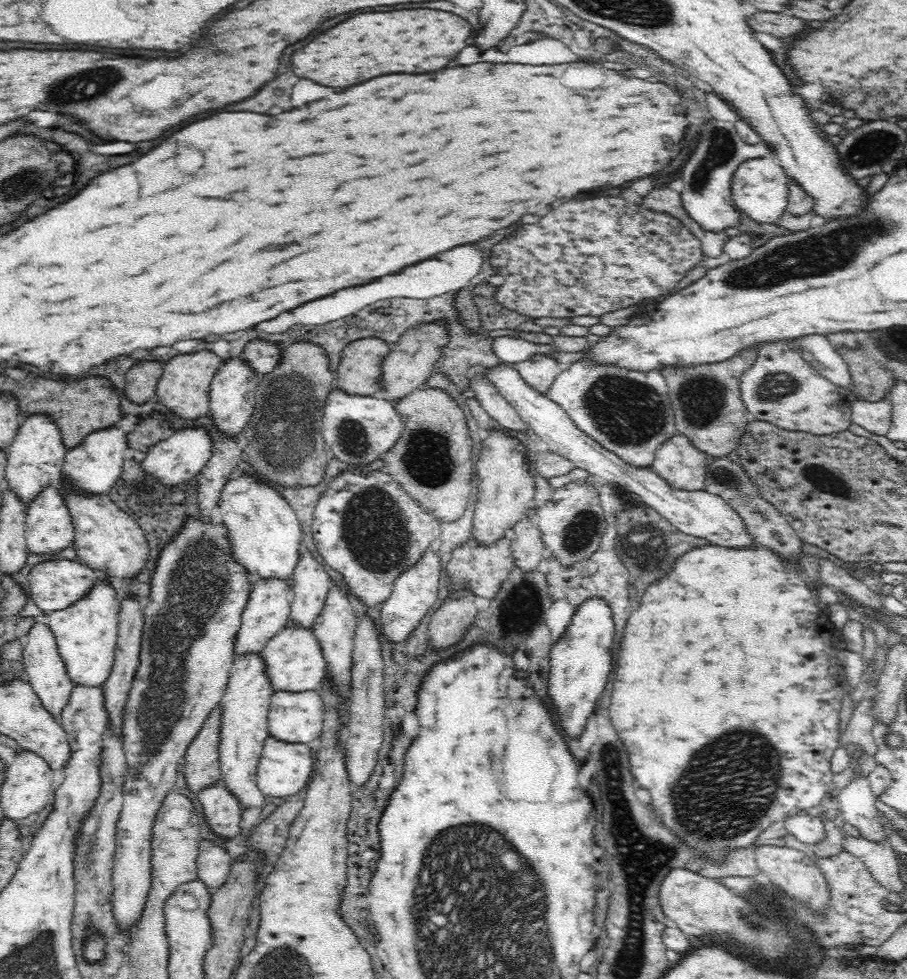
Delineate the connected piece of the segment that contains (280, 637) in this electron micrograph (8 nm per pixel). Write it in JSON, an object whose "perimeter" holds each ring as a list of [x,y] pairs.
{"perimeter":[[[288,627],[266,639],[256,652],[263,662],[263,674],[274,691],[318,690],[324,682],[323,658],[311,629]]]}

